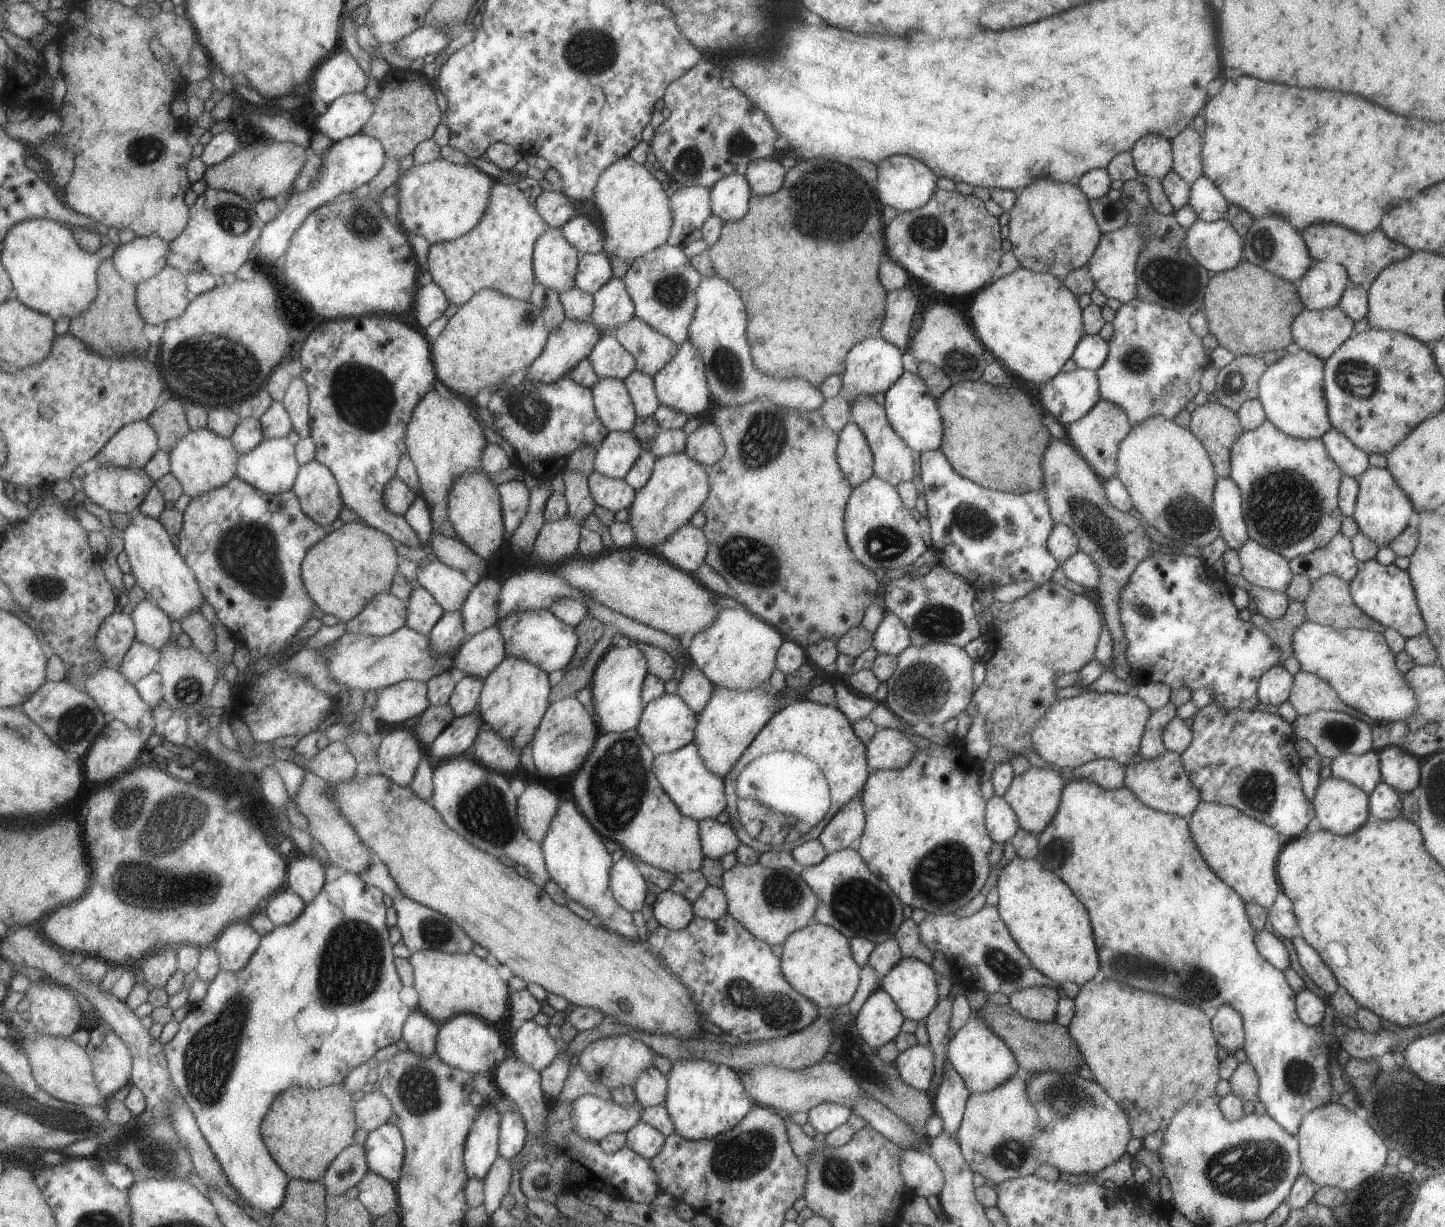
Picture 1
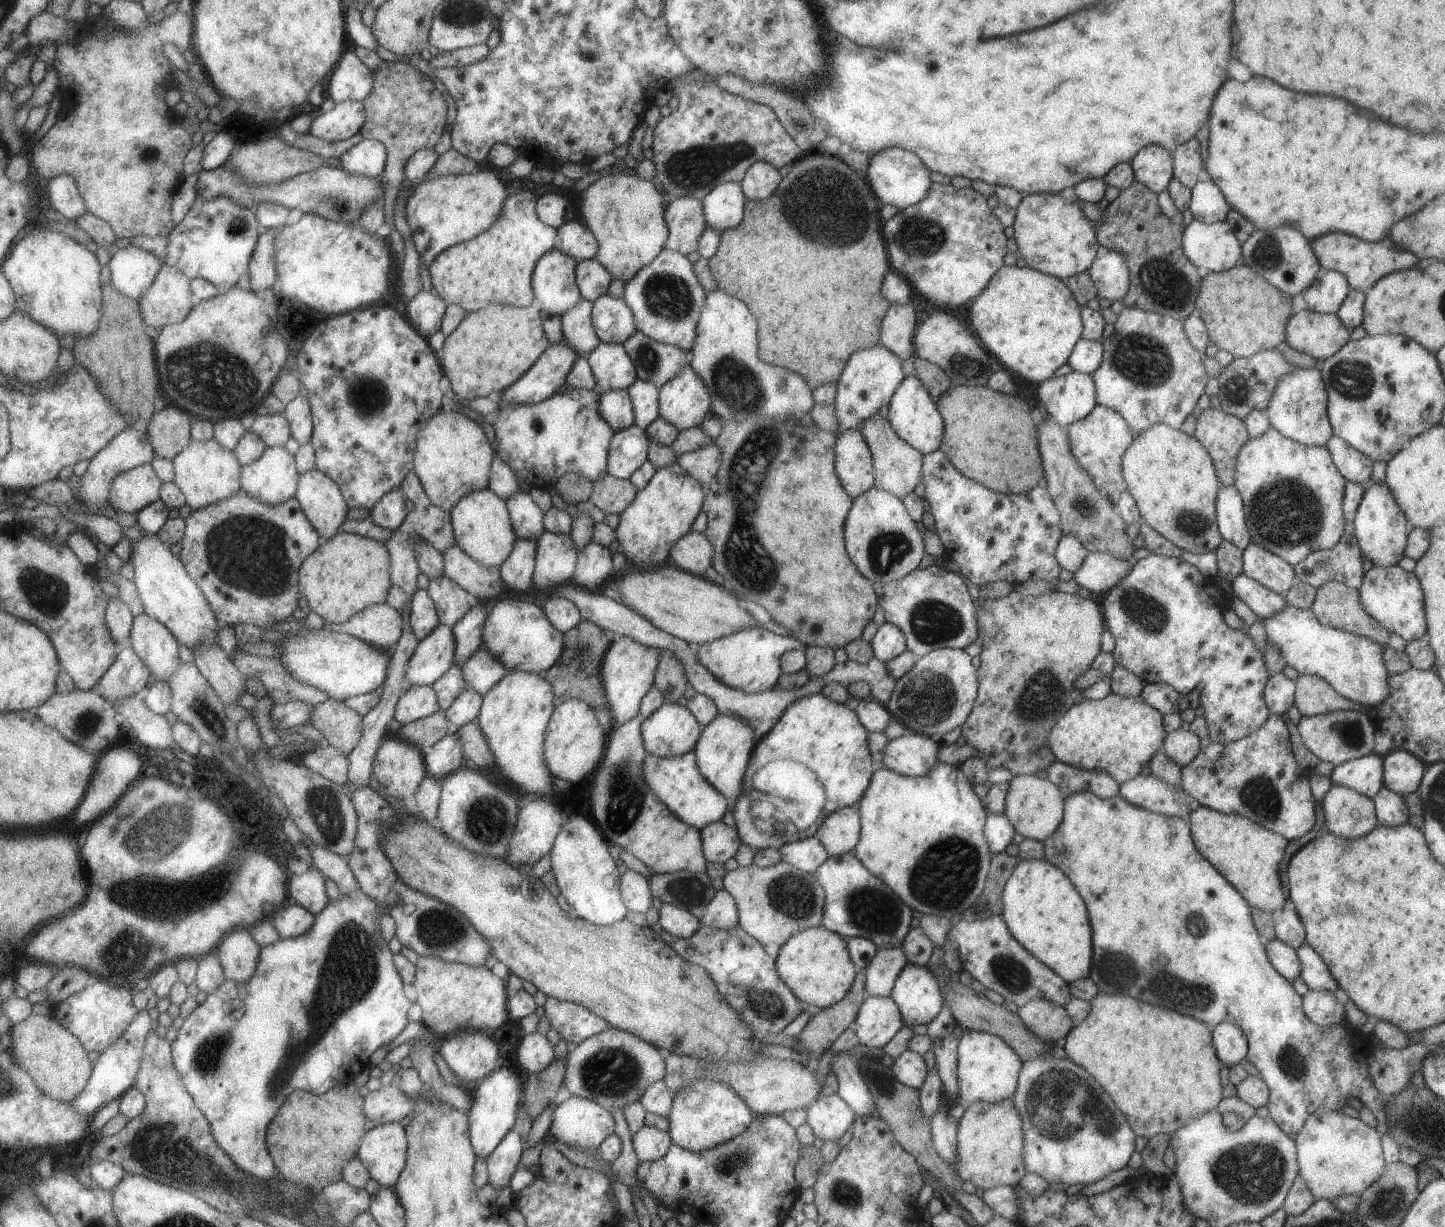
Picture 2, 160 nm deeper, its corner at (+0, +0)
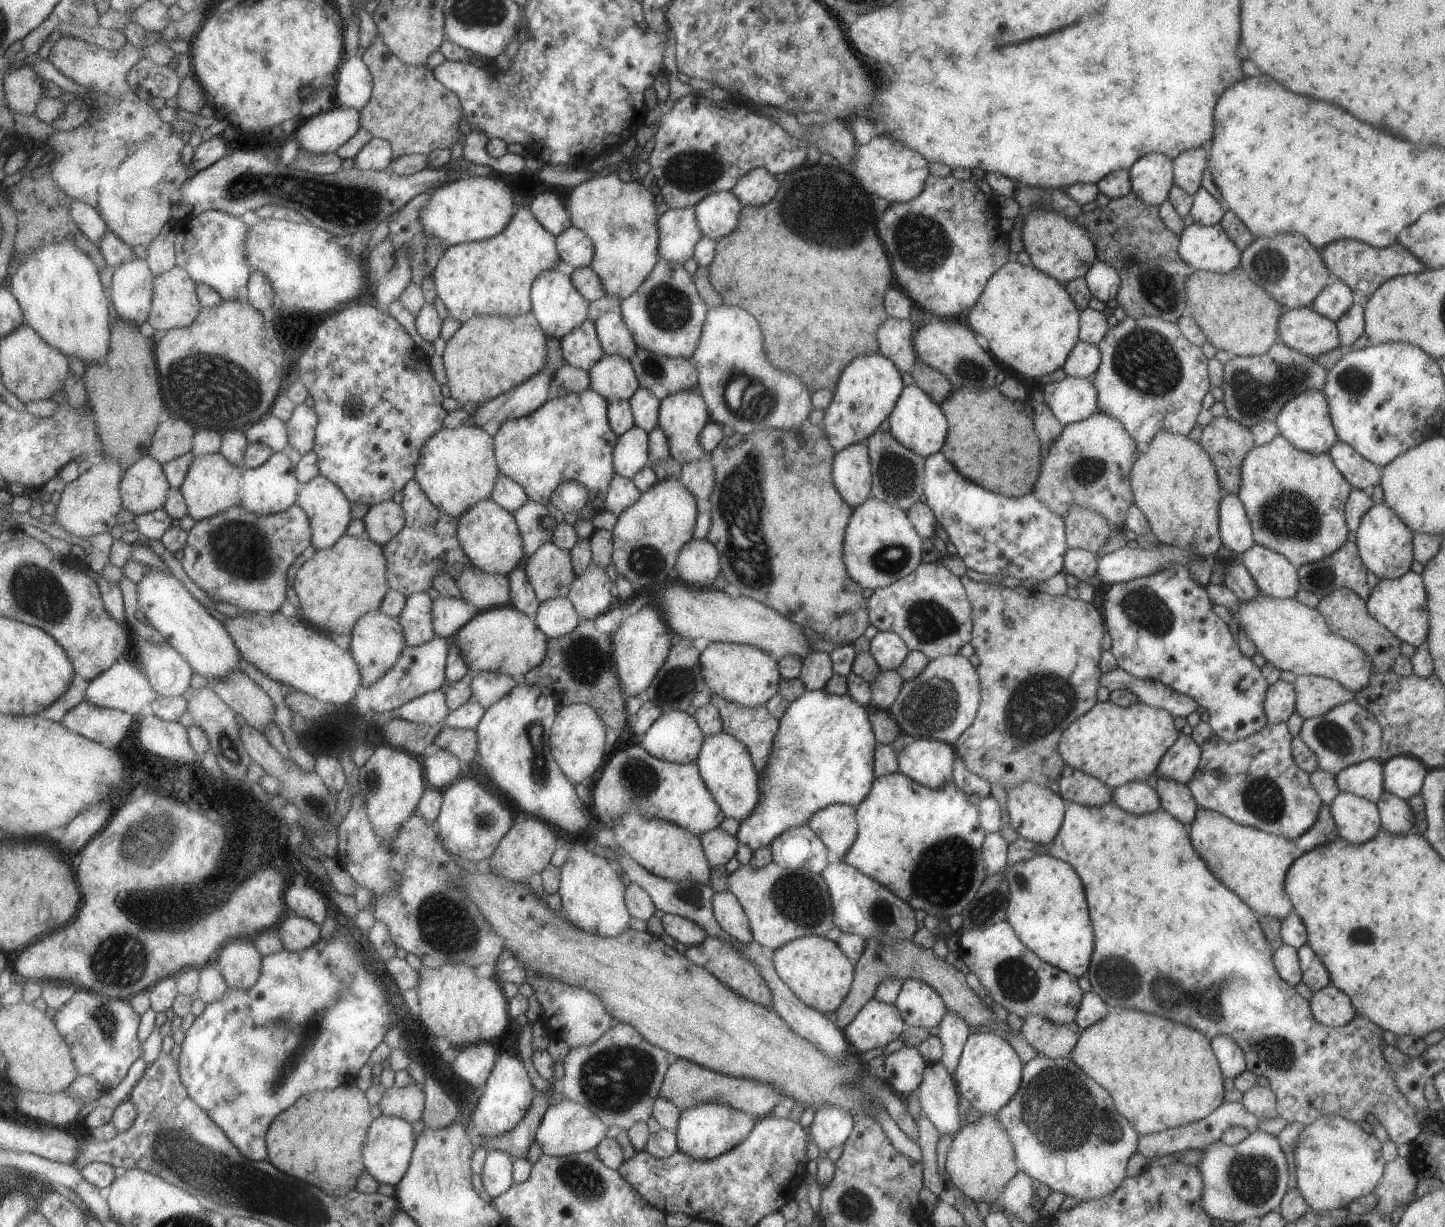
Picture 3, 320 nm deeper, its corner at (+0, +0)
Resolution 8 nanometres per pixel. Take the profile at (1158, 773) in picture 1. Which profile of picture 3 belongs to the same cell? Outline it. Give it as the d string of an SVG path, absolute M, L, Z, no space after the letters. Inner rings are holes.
M1146 783L1122 784L1112 790L1112 800L1121 810L1134 815L1161 810L1158 794Z

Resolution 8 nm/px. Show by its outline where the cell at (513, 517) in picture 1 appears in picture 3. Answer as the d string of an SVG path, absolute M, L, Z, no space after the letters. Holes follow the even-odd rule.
M527 501L512 512L519 525L525 556L533 554L554 535L558 522L544 504Z

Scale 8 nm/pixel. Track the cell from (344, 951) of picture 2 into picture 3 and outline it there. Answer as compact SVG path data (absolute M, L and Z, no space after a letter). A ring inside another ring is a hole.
M337 926L337 928L336 928L336 931L335 931L335 932L334 932L334 933L333 933L333 934L332 934L332 935L331 935L331 936L332 936L332 937L331 937L331 940L330 940L330 942L324 942L324 941L323 941L323 940L320 940L320 942L319 942L319 943L317 943L317 944L316 944L316 945L315 945L315 946L312 946L312 947L311 947L311 948L308 948L308 949L307 949L307 950L304 950L304 951L301 951L301 952L293 952L293 951L288 951L288 950L287 950L287 949L285 949L285 950L283 950L283 951L281 951L281 952L278 952L278 953L275 953L275 954L272 954L272 955L267 955L267 956L266 956L266 957L264 957L264 968L263 968L263 970L264 970L264 971L263 971L263 974L262 974L262 975L261 975L261 978L260 978L260 979L259 979L259 982L257 982L257 984L255 984L255 986L253 986L253 988L252 988L252 989L249 989L249 990L248 990L248 991L246 991L246 990L243 990L243 989L231 989L231 988L230 988L230 989L229 989L229 990L228 990L228 991L227 991L227 992L226 992L226 995L225 995L225 996L224 996L224 997L223 997L223 998L222 998L222 999L221 999L221 1000L220 1000L220 1001L217 1001L217 1002L214 1002L214 1003L213 1003L213 1004L210 1004L210 1005L206 1005L206 1007L205 1007L205 1009L204 1009L204 1010L203 1010L203 1012L202 1012L202 1014L200 1014L200 1015L199 1015L199 1016L198 1016L198 1017L197 1017L197 1018L196 1018L196 1019L195 1019L195 1021L194 1021L194 1022L193 1022L193 1024L192 1024L192 1025L191 1025L191 1026L190 1026L190 1028L189 1028L189 1029L188 1029L188 1030L187 1030L187 1032L186 1032L186 1033L185 1033L185 1039L184 1039L184 1041L183 1041L183 1044L182 1044L182 1046L183 1046L183 1048L184 1048L184 1051L183 1051L183 1052L182 1052L182 1055L181 1055L181 1056L180 1056L180 1060L179 1060L179 1063L180 1063L180 1073L181 1073L181 1074L182 1074L182 1079L183 1079L183 1080L184 1080L184 1083L185 1083L185 1086L186 1086L186 1087L187 1087L187 1088L188 1088L188 1093L189 1093L189 1094L190 1094L190 1096L191 1096L191 1097L192 1097L192 1099L193 1099L193 1100L194 1100L194 1101L196 1101L196 1103L197 1103L197 1104L198 1104L198 1105L201 1105L201 1106L202 1106L202 1107L203 1107L203 1108L204 1108L204 1109L205 1109L205 1110L206 1110L206 1111L207 1111L207 1112L208 1112L208 1113L209 1113L209 1116L210 1116L210 1117L211 1117L211 1118L213 1118L213 1120L215 1120L215 1122L217 1122L217 1124L218 1124L218 1125L219 1125L219 1126L220 1126L220 1127L221 1127L221 1128L222 1128L222 1129L223 1129L223 1130L225 1130L225 1132L226 1132L226 1133L227 1133L227 1136L229 1136L229 1138L231 1138L231 1140L232 1140L232 1141L233 1141L233 1142L234 1142L234 1143L235 1143L235 1144L236 1144L236 1145L237 1145L237 1146L238 1146L238 1147L239 1147L239 1148L240 1148L240 1149L241 1149L241 1152L242 1152L242 1153L243 1153L243 1154L244 1154L244 1155L245 1155L245 1156L246 1156L246 1157L247 1157L247 1156L249 1156L249 1158L251 1158L251 1160L254 1160L254 1161L257 1161L257 1160L267 1160L267 1158L269 1158L269 1157L270 1157L270 1154L269 1154L269 1151L268 1151L268 1139L267 1139L267 1138L268 1138L268 1132L269 1132L269 1127L271 1127L271 1126L272 1126L272 1124L273 1124L273 1120L275 1120L275 1118L277 1118L277 1116L279 1116L279 1114L281 1114L281 1112L283 1112L283 1110L287 1110L287 1108L291 1108L291 1106L293 1106L293 1104L295 1104L295 1102L297 1102L297 1100L299 1100L299 1099L300 1099L300 1098L301 1098L301 1096L303 1096L303 1095L306 1095L306 1094L309 1094L309 1093L312 1093L312 1092L315 1092L315 1091L324 1091L324 1090L333 1090L333 1089L334 1089L334 1088L337 1088L337 1087L340 1087L340 1086L341 1086L341 1085L342 1085L342 1084L345 1084L345 1083L353 1083L353 1082L354 1082L354 1081L355 1081L355 1079L356 1079L356 1078L357 1078L357 1076L359 1076L359 1072L361 1072L361 1068L363 1068L363 1066L365 1066L365 1064L367 1064L367 1062L369 1062L369 1058L371 1058L371 1054L373 1054L373 1050L375 1050L375 1048L377 1048L377 1046L379 1046L379 1044L381 1044L381 1042L383 1042L383 1038L385 1038L385 1034L387 1034L387 1030L389 1030L389 1029L390 1029L390 1028L392 1028L392 1027L393 1027L393 1026L395 1026L395 1024L397 1024L397 1016L394 1016L394 1015L393 1015L393 1014L391 1014L391 1010L393 1010L393 1008L391 1008L391 1006L389 1006L389 1002L387 1002L387 996L386 996L386 995L385 995L385 992L383 992L383 987L382 987L382 986L381 986L381 979L379 979L379 978L375 978L375 976L373 976L373 972L369 972L369 970L367 970L367 966L365 966L365 962L361 962L361 959L360 959L360 958L361 958L361 956L359 956L359 952L361 952L361 944L359 944L359 938L361 938L361 935L366 935L366 936L367 936L367 934L364 934L364 933L363 933L363 934L362 934L362 933L361 933L361 932L360 932L360 930L358 930L358 929L357 929L357 928L355 928L355 926L354 926L354 928L353 928L353 927L352 927L352 928L341 928L341 927L340 927L340 926Z

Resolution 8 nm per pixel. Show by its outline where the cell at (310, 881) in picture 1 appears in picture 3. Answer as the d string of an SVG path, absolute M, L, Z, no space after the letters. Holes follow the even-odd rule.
M304 884L288 887L286 892L286 906L290 914L311 919L318 925L327 920L327 902L323 900L319 889L311 888Z

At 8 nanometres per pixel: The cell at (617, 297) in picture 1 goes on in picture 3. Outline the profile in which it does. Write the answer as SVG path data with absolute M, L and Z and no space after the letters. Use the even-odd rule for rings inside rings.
M617 310L600 315L594 322L596 335L605 355L617 355L629 360L636 351L636 344L622 316Z

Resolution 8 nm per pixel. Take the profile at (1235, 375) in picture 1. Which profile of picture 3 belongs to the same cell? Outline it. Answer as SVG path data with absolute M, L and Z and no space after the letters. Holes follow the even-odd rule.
M1281 342L1273 343L1267 352L1248 357L1231 357L1222 363L1223 404L1226 416L1250 429L1261 421L1274 422L1283 405L1305 391L1323 390L1326 372L1309 355L1297 352Z

